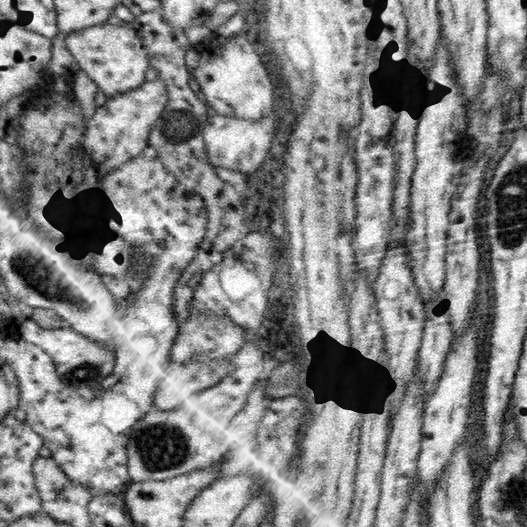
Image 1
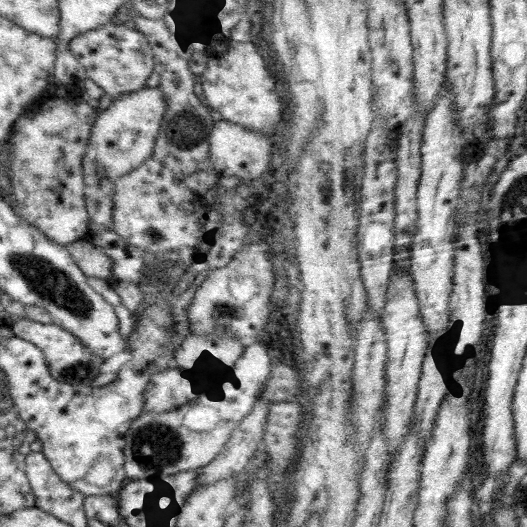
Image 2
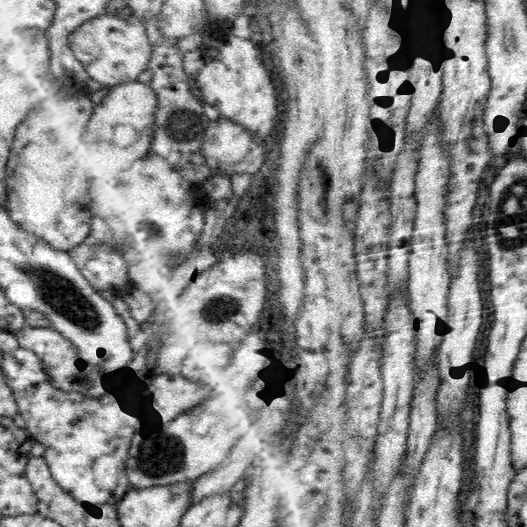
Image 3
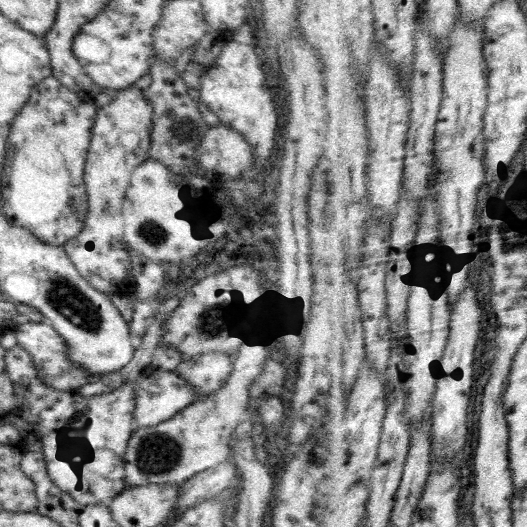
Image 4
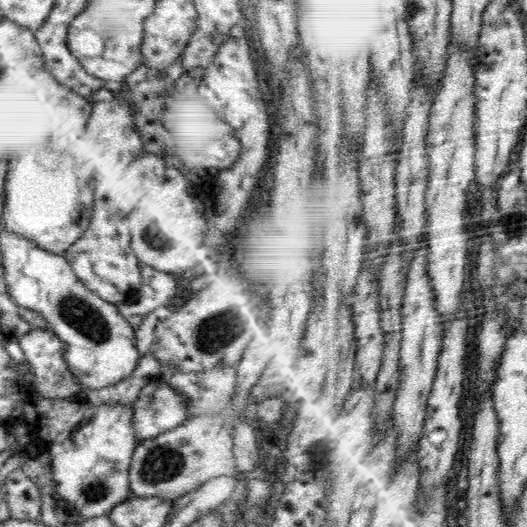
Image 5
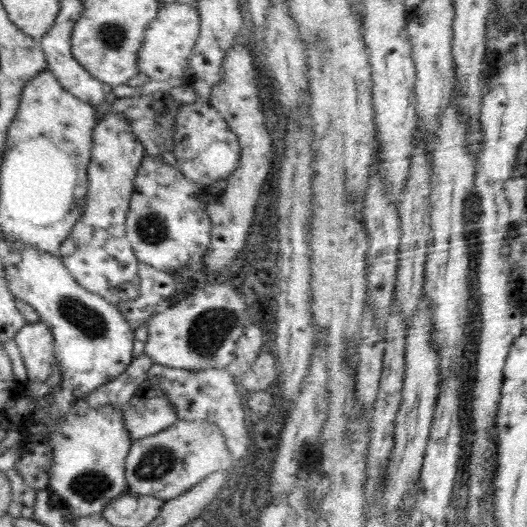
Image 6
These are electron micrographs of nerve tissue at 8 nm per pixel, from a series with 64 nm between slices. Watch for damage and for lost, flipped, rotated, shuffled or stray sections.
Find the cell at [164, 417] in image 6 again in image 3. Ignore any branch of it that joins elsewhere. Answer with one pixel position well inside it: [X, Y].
[170, 395]

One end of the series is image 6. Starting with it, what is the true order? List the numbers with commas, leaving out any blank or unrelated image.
6, 5, 4, 3, 2, 1

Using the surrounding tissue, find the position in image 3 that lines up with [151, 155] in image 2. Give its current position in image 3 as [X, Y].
[148, 150]

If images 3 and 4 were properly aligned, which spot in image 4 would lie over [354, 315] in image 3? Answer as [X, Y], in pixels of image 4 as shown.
[357, 320]

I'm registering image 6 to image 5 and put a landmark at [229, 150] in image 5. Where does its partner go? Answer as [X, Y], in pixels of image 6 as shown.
[234, 156]

